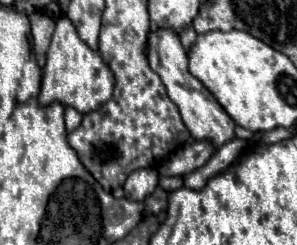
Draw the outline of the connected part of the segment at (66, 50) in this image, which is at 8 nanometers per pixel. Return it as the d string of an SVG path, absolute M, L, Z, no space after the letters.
M66 16L58 18L58 22L56 22L56 30L54 30L46 58L48 60L42 70L44 72L42 88L40 88L40 96L38 96L40 106L50 106L50 104L58 102L62 106L76 108L80 114L88 114L112 98L114 78L112 78L110 68L102 62L98 52L90 50L78 38L76 28L72 26L72 22Z

